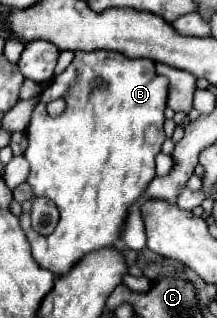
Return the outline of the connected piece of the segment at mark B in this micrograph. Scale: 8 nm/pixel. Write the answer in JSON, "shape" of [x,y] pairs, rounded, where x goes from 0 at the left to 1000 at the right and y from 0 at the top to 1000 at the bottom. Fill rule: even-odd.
{"shape":[[[350,160],[350,179],[341,192],[286,226],[267,242],[240,248],[240,261],[221,267],[212,286],[194,286],[194,318],[175,324],[175,336],[157,343],[147,355],[147,381],[129,393],[129,462],[111,475],[111,494],[129,500],[138,513],[138,550],[129,550],[129,575],[147,582],[147,607],[166,619],[221,619],[258,638],[267,664],[276,664],[276,695],[249,720],[240,739],[203,745],[203,739],[175,739],[147,714],[138,714],[138,632],[111,632],[101,638],[101,676],[92,676],[92,708],[101,720],[120,726],[120,745],[129,745],[129,764],[147,770],[147,808],[166,814],[166,827],[221,852],[240,852],[249,865],[295,865],[313,858],[387,802],[424,796],[424,789],[461,789],[461,783],[535,783],[544,777],[544,758],[553,758],[553,726],[571,714],[571,695],[590,682],[590,657],[636,638],[682,588],[682,575],[710,563],[719,538],[710,538],[710,494],[737,481],[737,462],[765,437],[756,425],[756,406],[747,406],[747,387],[756,387],[756,336],[765,336],[765,305],[774,305],[774,248],[765,242],[737,242],[719,236],[710,223],[710,198],[691,186],[590,186],[571,179],[562,167],[516,167],[516,160],[424,160],[424,167],[369,167]],[[461,242],[479,255],[479,274],[470,280],[433,280],[424,274],[424,255]],[[286,305],[304,318],[304,349],[276,362],[276,368],[230,368],[212,355],[212,324],[249,318]]]}

